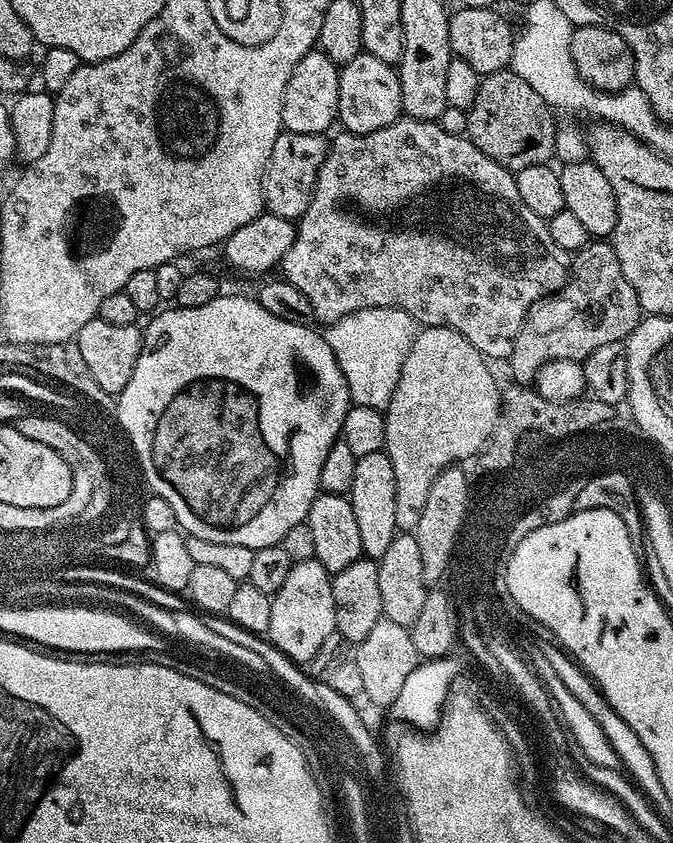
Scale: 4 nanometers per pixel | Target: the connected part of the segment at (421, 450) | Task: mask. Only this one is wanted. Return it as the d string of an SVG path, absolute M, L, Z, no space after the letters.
M427 326L417 331L384 412L384 451L394 465L396 526L400 532L415 529L434 478L444 468L470 458L478 443L492 436L501 412L501 389L496 388L488 367L489 361L462 334Z

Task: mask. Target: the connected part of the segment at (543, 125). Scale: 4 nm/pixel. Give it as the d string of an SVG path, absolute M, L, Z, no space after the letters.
M514 71L492 72L483 77L474 106L468 108L467 114L468 139L482 150L482 154L494 158L498 166L513 174L526 170L526 166L549 163L556 155L558 123L554 109L534 86L530 86L530 82L518 78Z

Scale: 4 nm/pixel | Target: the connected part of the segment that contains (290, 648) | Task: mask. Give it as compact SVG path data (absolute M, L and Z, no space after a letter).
M314 558L293 564L282 590L272 596L267 639L288 659L304 666L335 631L332 576Z

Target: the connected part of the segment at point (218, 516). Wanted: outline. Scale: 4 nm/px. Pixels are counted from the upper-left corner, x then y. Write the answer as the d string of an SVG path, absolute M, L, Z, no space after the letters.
M221 294L214 298L214 302L206 302L206 306L168 306L157 311L149 320L152 321L148 328L143 329L144 345L138 354L134 374L130 374L130 382L126 382L120 391L115 407L116 418L120 420L135 452L143 483L152 487L149 488L151 495L166 498L166 502L174 509L177 525L189 536L206 538L206 542L250 546L253 550L279 544L292 527L307 521L310 506L321 495L322 462L326 462L330 446L341 439L342 422L348 413L350 401L346 378L338 366L338 358L334 358L334 350L330 350L319 331L315 332L315 327L286 322L286 318L270 314L270 310L266 310L259 299L252 297L251 300L248 296Z

